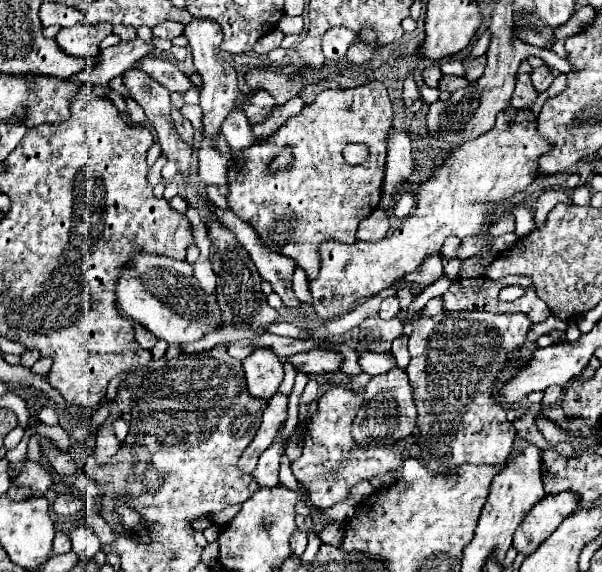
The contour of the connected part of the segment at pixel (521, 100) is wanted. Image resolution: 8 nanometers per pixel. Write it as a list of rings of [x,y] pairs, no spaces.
[[[524,60],[522,62],[522,76],[518,78],[518,92],[520,92],[520,84],[522,84],[522,94],[512,96],[512,106],[518,110],[520,108],[532,108],[536,98],[538,98],[538,92],[534,90],[532,80],[530,80],[530,72],[532,72],[532,66]]]

